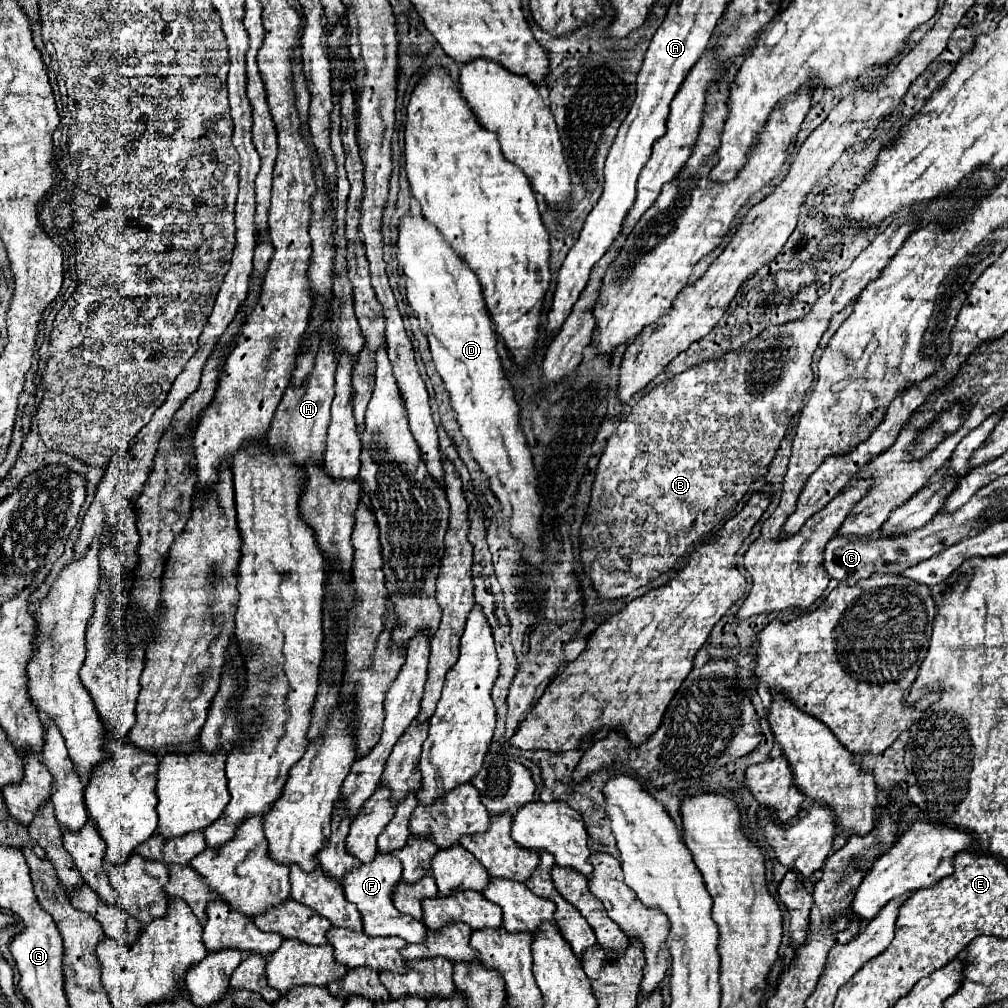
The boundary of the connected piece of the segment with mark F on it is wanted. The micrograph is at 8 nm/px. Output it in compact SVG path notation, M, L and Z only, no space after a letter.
M378 852L376 862L370 862L368 866L360 864L358 868L348 870L346 878L342 880L342 886L344 886L346 900L356 902L362 914L364 932L368 936L398 936L398 938L404 938L406 942L422 942L426 938L426 926L420 920L398 912L392 904L392 890L400 878L402 878L400 860L394 858L392 854Z

